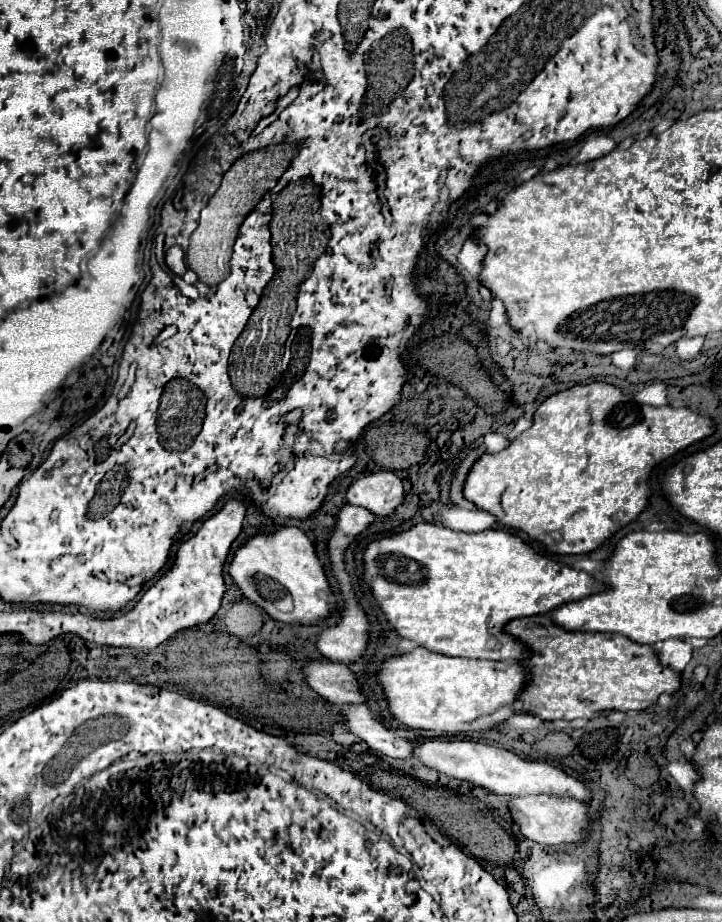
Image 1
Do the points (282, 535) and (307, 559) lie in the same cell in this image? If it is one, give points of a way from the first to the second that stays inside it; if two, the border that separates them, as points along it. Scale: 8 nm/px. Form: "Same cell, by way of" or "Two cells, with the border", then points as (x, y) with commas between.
Same cell, by way of (281, 549)

